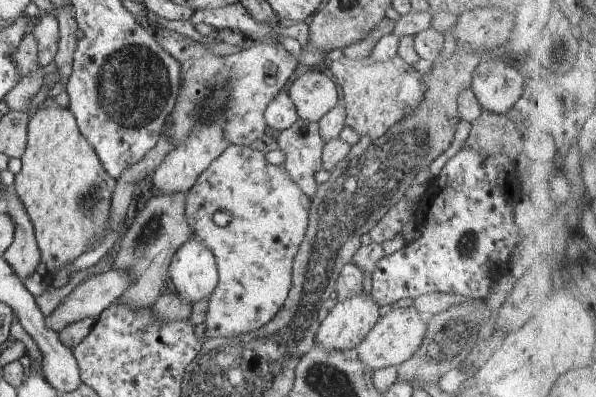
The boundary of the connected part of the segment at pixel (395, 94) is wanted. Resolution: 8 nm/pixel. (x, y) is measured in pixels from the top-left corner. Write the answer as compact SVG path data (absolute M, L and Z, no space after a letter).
M346 54L328 65L336 76L336 83L341 85L343 99L347 103L345 125L361 136L370 136L375 140L382 138L390 127L404 120L406 115L413 114L425 97L423 75L398 55L381 62L372 56L355 59Z

